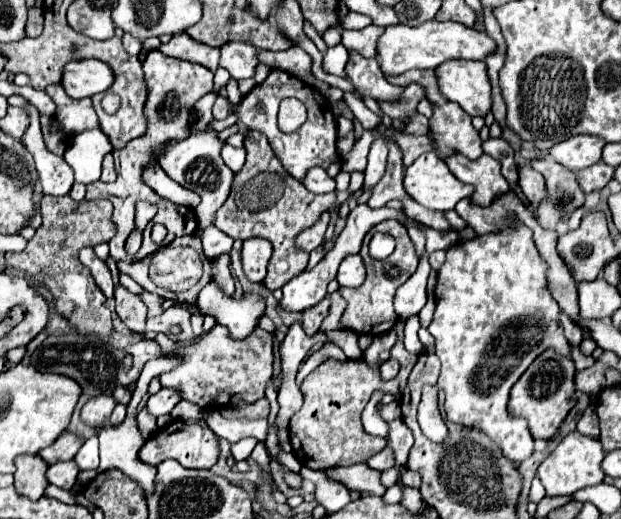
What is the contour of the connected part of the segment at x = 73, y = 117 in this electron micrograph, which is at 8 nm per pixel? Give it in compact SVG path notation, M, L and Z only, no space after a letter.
M50 84L44 90L56 104L56 122L62 126L62 136L72 138L84 130L98 128L98 116L90 98L74 100L66 94L62 84Z

